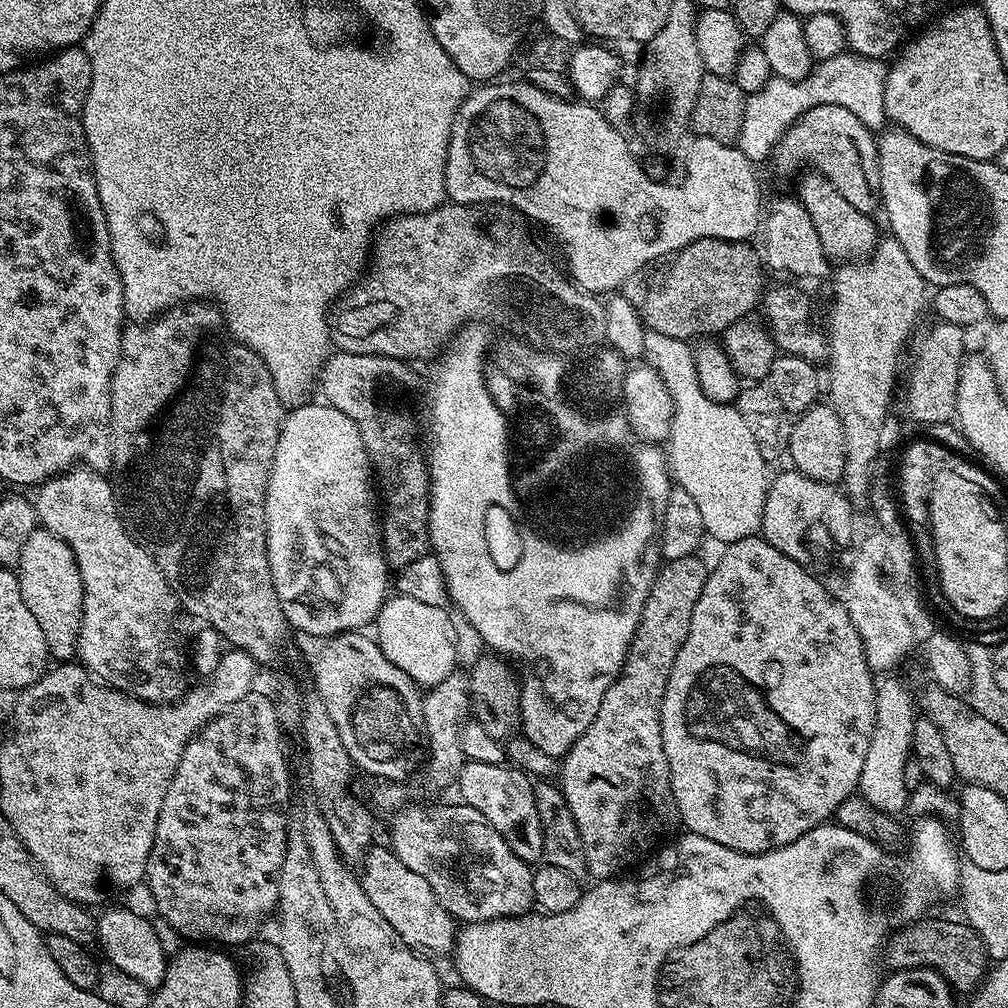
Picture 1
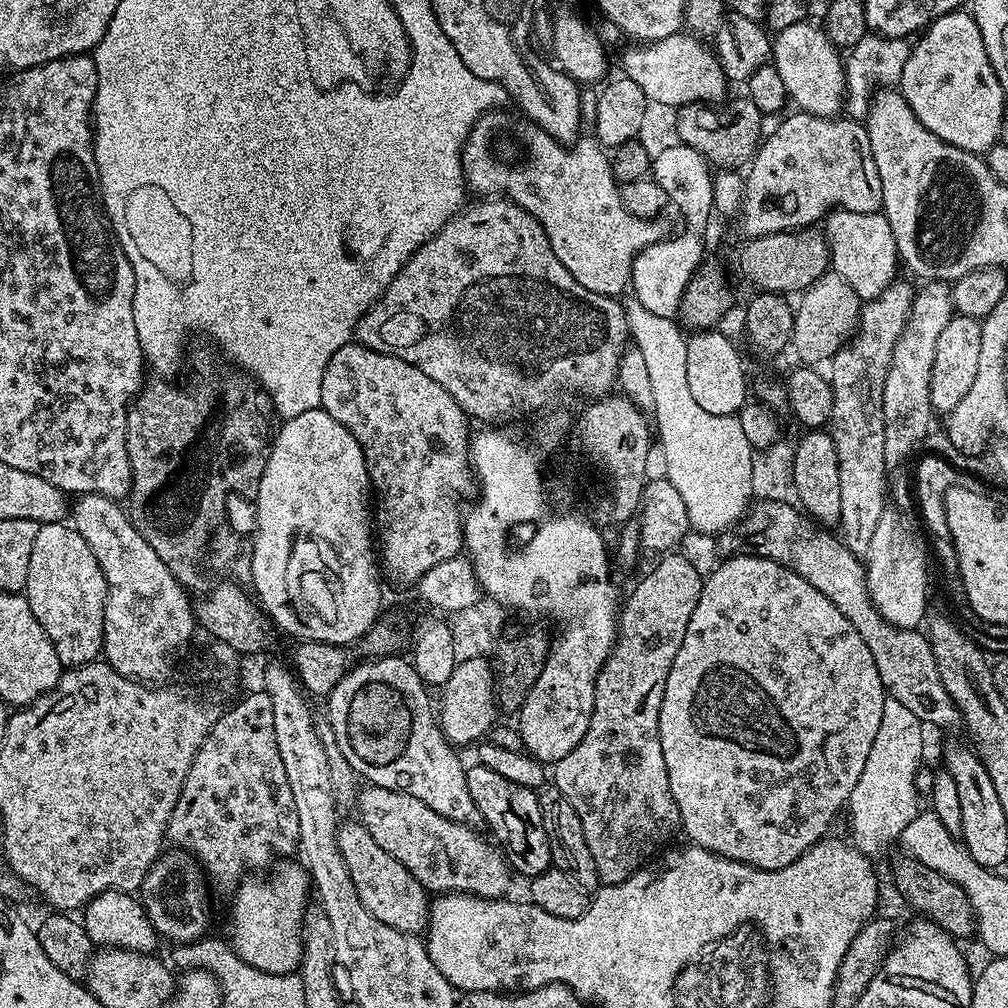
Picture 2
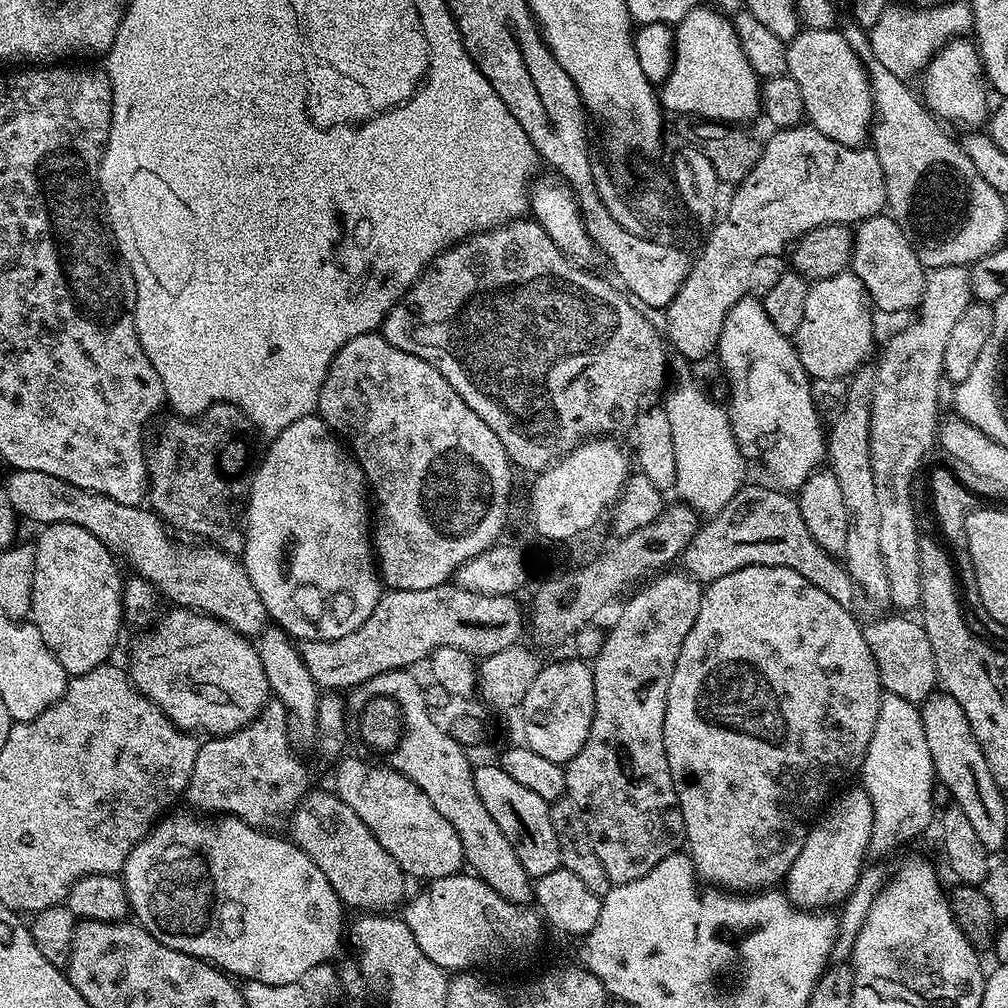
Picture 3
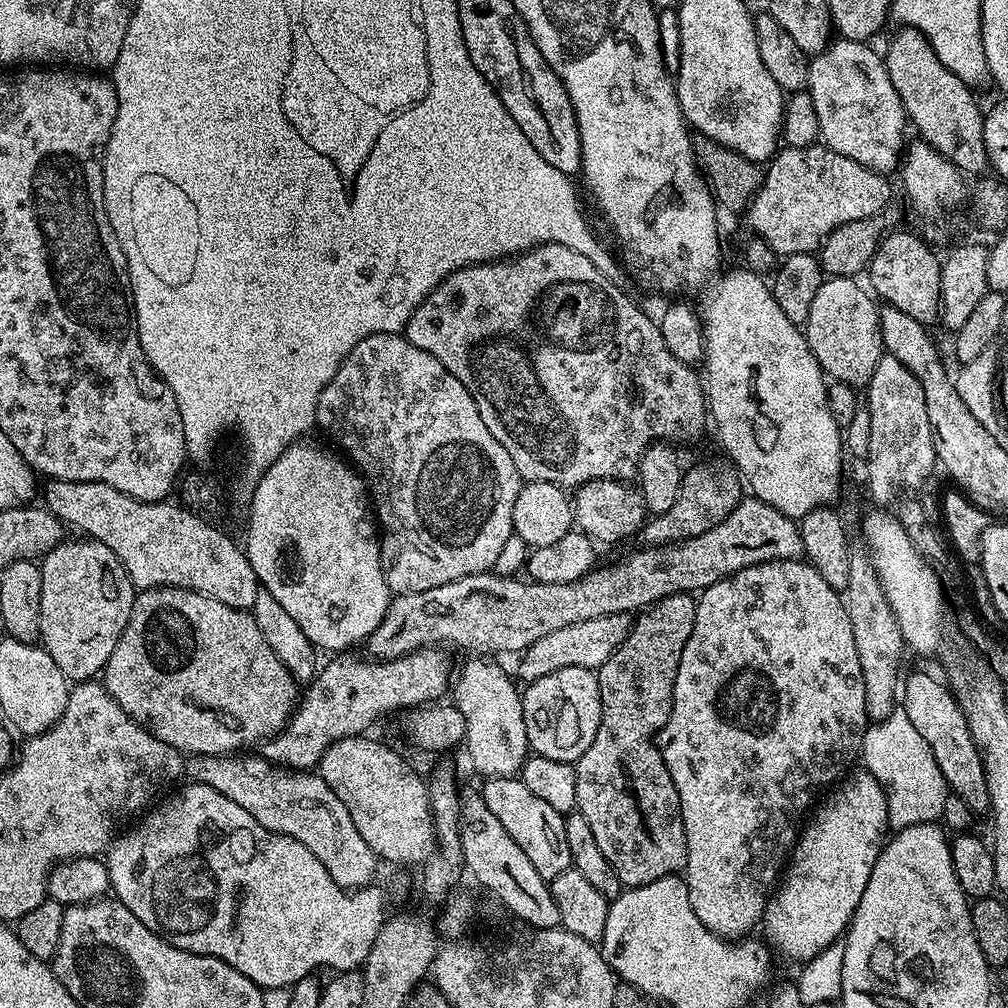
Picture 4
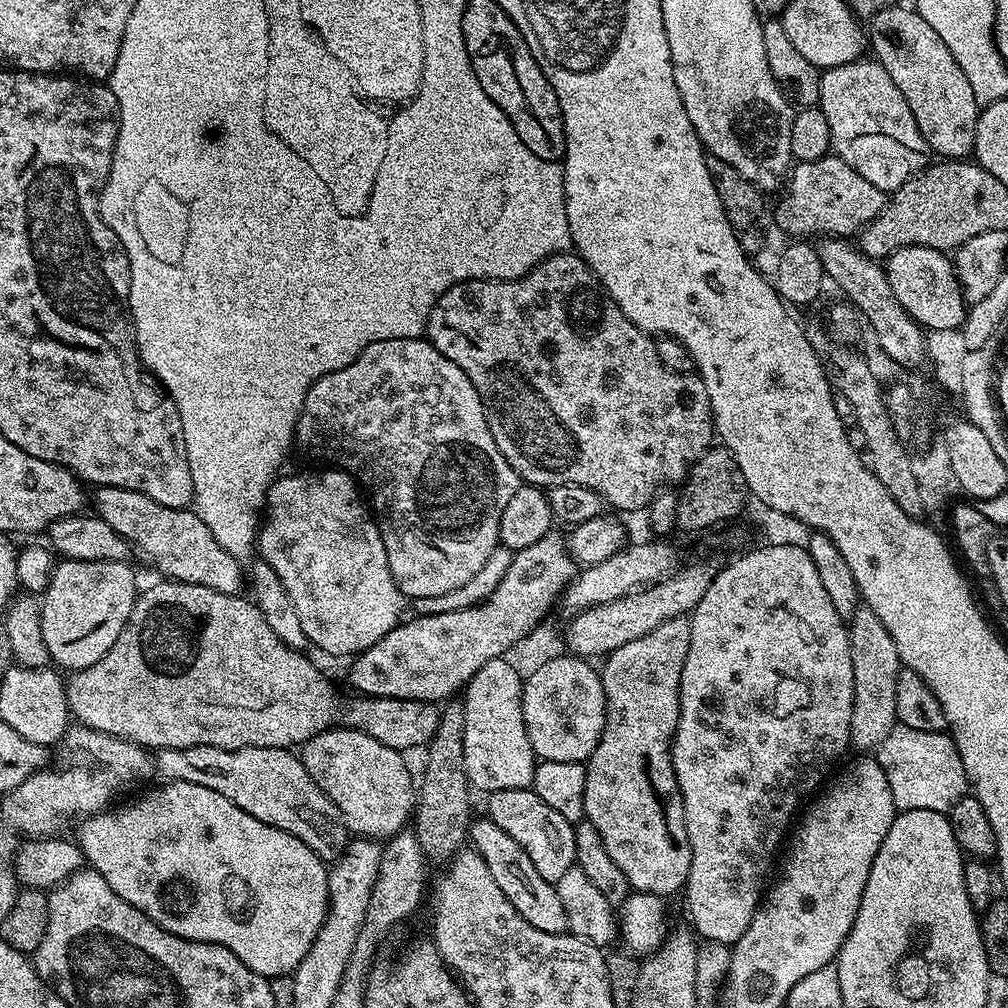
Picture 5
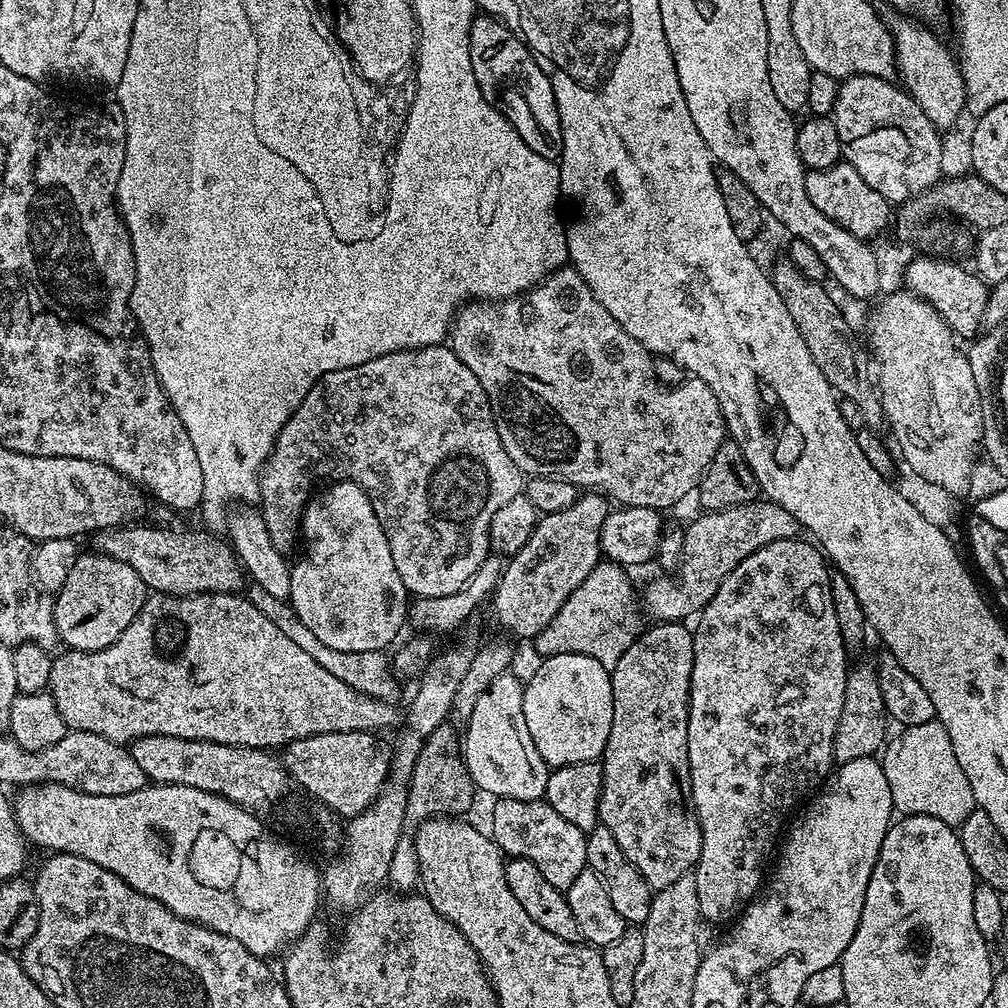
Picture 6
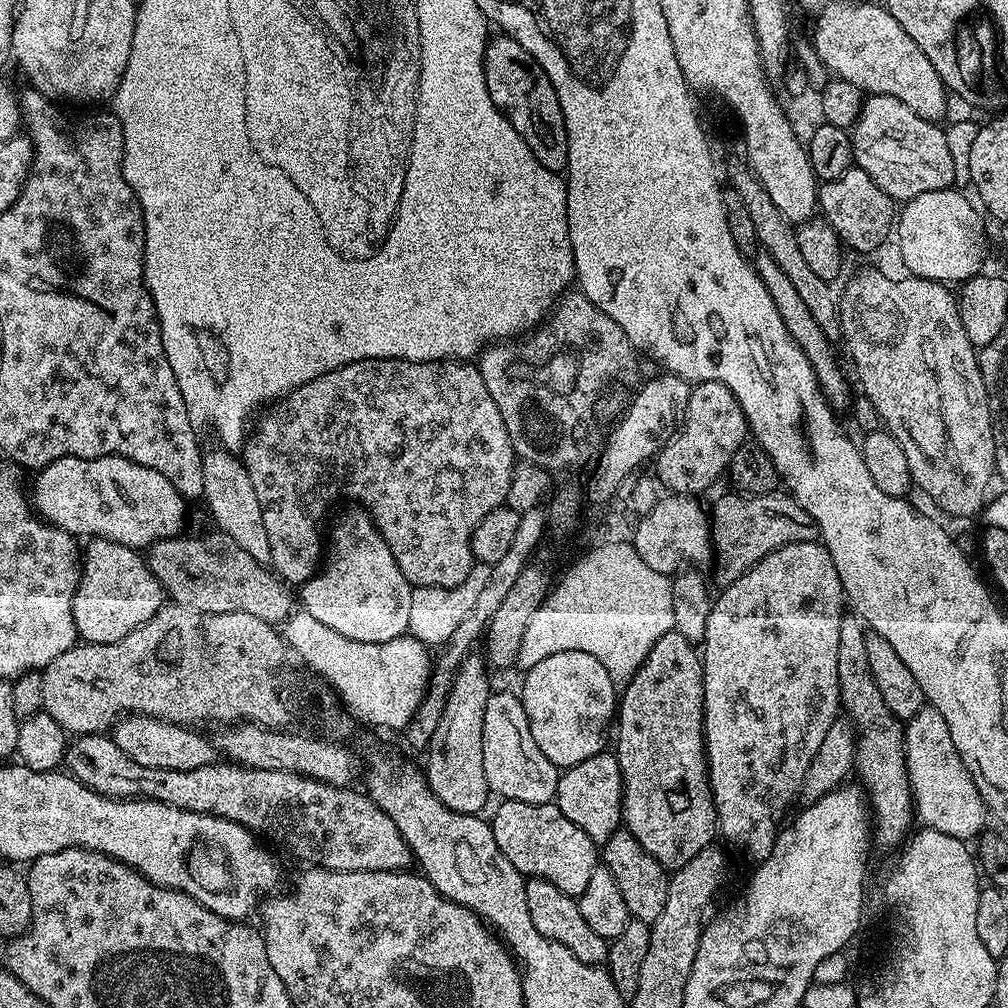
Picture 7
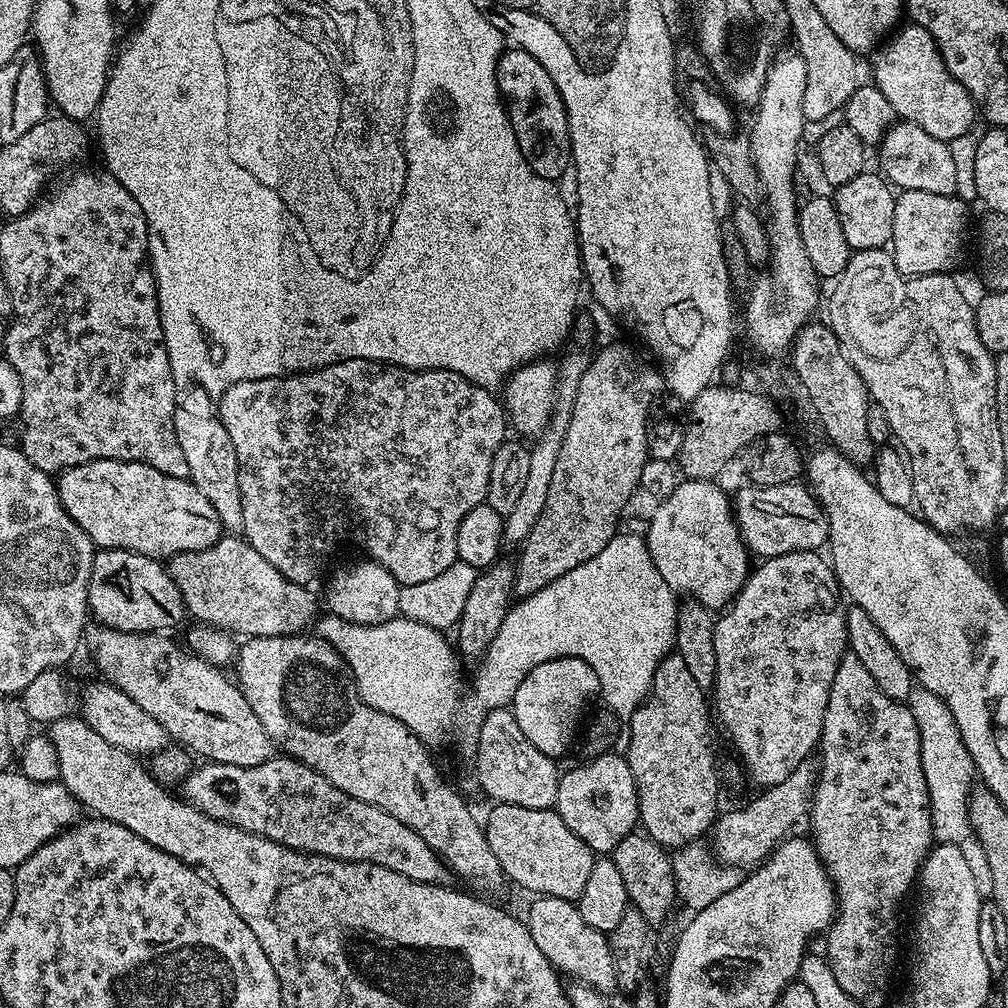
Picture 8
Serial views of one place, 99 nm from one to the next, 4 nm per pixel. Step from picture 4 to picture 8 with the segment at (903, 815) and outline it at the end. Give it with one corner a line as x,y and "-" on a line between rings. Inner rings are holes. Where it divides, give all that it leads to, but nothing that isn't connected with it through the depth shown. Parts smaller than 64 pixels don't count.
913,687
906,703
914,714
914,722
918,722
922,774
926,778
926,790
930,798
932,839
936,844
967,845
968,836
970,840
973,835
968,797
974,791
974,765
972,755
962,742
958,722
954,722
954,714
950,714
947,702
925,688

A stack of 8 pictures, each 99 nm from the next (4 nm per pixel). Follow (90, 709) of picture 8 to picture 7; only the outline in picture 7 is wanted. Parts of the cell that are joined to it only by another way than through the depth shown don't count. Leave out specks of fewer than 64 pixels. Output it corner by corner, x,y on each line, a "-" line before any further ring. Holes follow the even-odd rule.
125,714
115,721
110,735
118,750
142,766
154,766
162,770
198,770
198,766
210,766
218,760
215,743
200,732
203,731
183,724
171,724
169,720
159,720
153,716

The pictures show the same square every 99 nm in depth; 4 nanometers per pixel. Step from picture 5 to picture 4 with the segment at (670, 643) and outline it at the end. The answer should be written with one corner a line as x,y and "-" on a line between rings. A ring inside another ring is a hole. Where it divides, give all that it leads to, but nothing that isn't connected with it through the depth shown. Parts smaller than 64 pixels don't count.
686,592
670,594
658,603
648,605
635,617
631,632
598,669
598,690
602,698
598,734
594,734
594,742
586,754
574,761
578,778
576,808
585,816
598,842
598,850
606,854
606,862
614,866
614,874
618,874
621,885
628,888
641,888
663,876
679,873
688,862
678,790
674,790
670,770
666,770
666,762
660,757
660,749
654,741
672,709
674,678
690,630
694,630
696,601
695,595

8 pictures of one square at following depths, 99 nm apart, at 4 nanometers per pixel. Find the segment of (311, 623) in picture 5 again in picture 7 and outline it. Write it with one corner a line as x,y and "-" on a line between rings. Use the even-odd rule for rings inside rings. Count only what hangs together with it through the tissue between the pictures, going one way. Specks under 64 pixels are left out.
367,511
348,512
332,528
332,541
327,541
326,555
322,567
316,575
299,585
298,600
303,611
318,618
330,630
338,630
346,638
354,638
354,642
390,642
390,638
398,638
408,632
410,596
413,585
398,570
398,562
394,562
394,554
390,554
390,546
382,538
379,528

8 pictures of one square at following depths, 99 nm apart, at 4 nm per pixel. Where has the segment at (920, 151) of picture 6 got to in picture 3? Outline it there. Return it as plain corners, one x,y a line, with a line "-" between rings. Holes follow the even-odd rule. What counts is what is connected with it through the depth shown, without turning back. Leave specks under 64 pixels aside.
830,28
800,30
792,40
787,41
786,47
788,50
787,75
792,76
802,90
804,114
812,127
822,130
826,138
834,138
834,142
842,142
842,146
861,147
869,139
872,126
872,91
868,81
868,69
846,42
843,31

